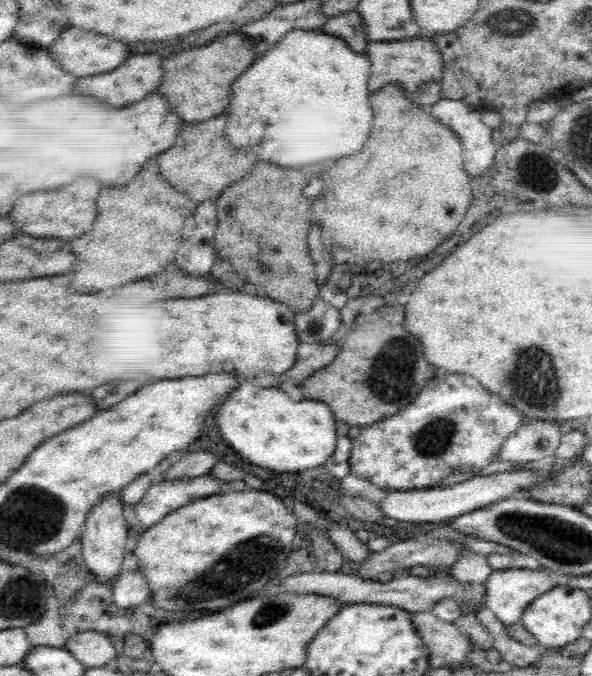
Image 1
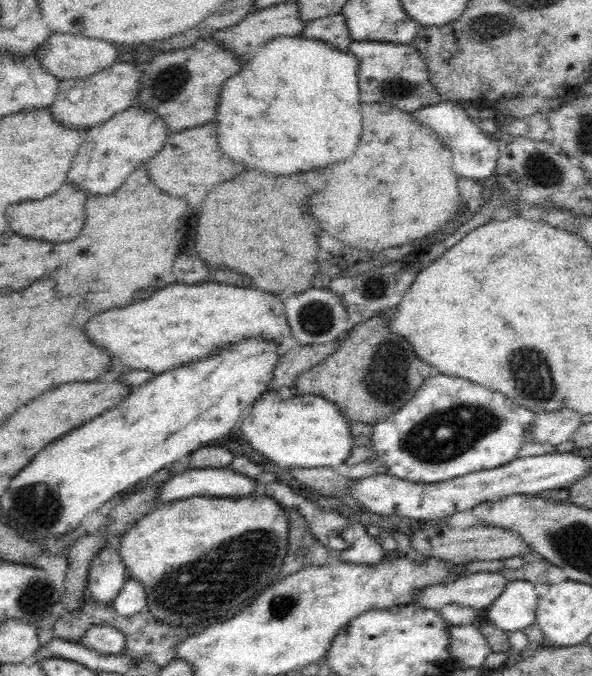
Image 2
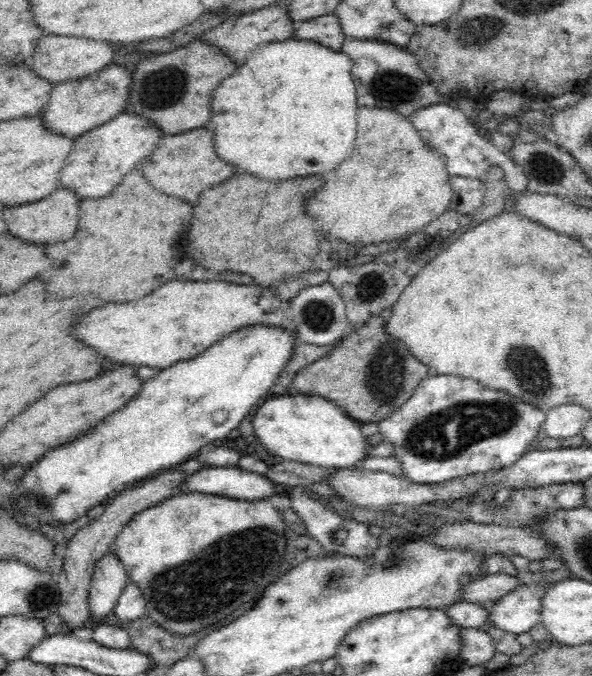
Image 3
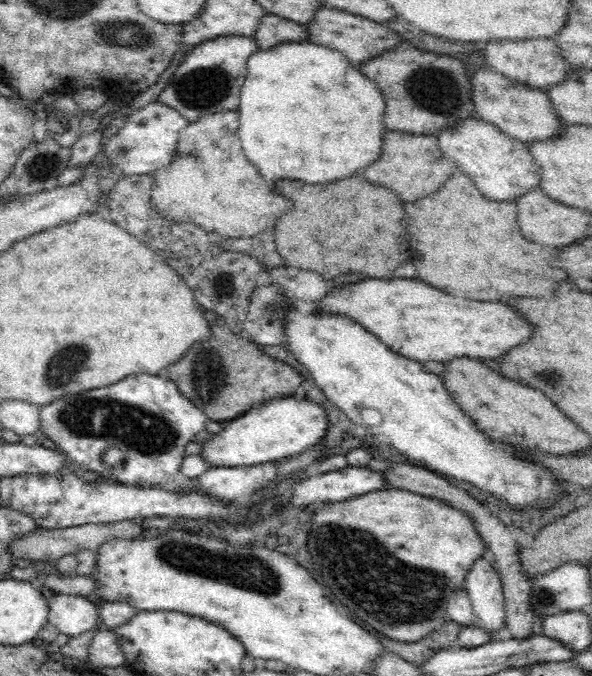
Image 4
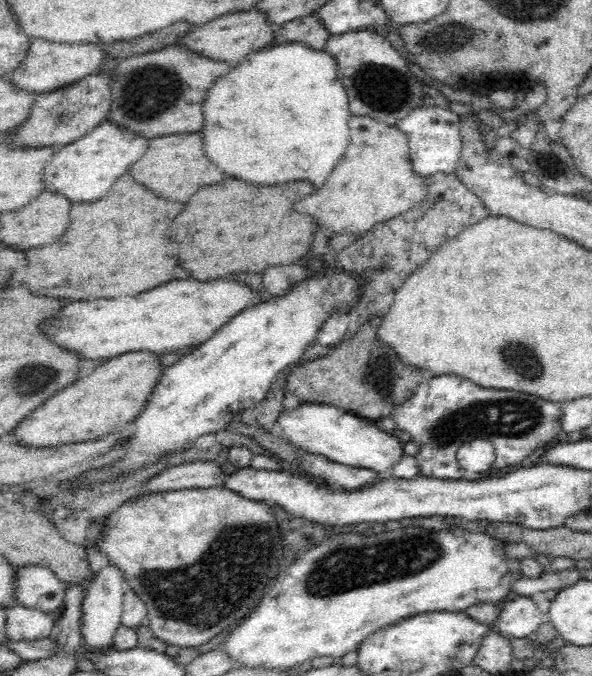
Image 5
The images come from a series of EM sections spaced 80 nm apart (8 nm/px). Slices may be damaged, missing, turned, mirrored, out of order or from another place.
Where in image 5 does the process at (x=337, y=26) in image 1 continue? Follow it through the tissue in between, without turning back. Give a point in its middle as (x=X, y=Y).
(x=310, y=31)

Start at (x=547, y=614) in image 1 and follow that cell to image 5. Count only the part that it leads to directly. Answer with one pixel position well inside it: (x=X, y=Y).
(x=586, y=614)

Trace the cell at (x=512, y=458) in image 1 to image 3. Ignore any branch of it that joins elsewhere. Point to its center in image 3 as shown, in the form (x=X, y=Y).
(x=564, y=422)

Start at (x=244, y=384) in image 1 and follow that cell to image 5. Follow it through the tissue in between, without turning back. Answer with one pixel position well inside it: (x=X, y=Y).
(x=320, y=429)

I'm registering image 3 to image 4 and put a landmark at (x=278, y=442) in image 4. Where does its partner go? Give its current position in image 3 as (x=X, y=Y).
(x=313, y=442)

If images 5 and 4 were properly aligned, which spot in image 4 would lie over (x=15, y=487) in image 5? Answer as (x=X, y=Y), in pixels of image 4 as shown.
(x=576, y=487)

